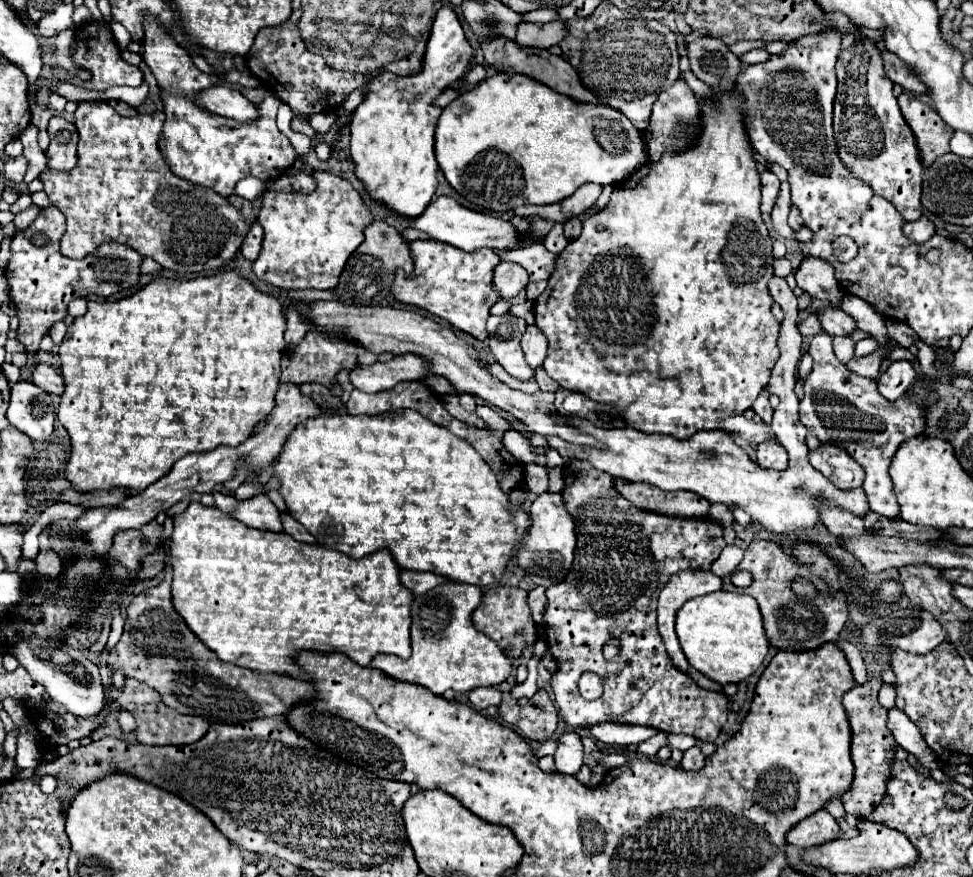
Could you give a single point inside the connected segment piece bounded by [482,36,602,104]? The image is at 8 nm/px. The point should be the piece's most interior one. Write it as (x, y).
(505, 55)

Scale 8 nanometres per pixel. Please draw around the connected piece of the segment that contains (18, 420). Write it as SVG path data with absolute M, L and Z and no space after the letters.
M16 382L12 386L12 398L6 418L30 440L42 442L54 432L56 412L52 396L32 382Z

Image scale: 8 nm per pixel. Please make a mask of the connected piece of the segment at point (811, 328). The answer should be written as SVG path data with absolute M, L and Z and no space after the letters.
M808 312L804 316L804 320L800 322L800 332L802 332L802 336L816 336L818 332L822 332L822 324L820 324L816 312Z

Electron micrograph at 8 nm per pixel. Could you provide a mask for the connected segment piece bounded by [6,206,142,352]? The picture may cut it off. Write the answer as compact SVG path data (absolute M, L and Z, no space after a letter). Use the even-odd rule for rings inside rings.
M48 206L42 208L38 218L22 232L18 232L10 242L12 258L6 266L6 278L10 286L10 300L16 306L16 316L20 326L16 330L18 340L26 346L28 352L36 352L42 336L48 334L50 326L58 320L64 320L68 314L68 302L76 298L86 298L90 294L108 298L124 288L130 288L138 282L140 276L140 262L142 256L130 246L122 244L102 244L94 254L88 254L86 260L70 260L58 252L58 242L66 230L66 216L56 208ZM44 234L48 238L46 244L36 246L32 236Z

